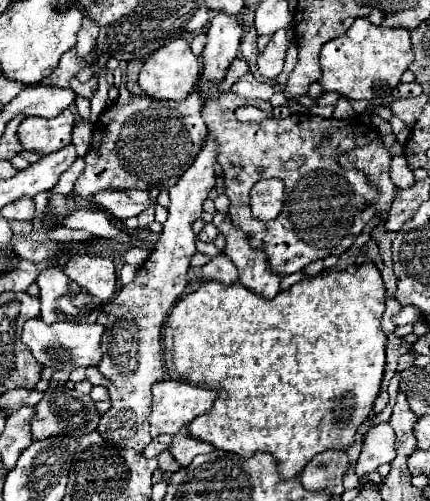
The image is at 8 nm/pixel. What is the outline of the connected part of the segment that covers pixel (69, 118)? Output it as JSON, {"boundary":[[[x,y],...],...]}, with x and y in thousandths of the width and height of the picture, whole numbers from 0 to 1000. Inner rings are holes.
{"boundary":[[[163,218],[144,222],[126,238],[60,234],[42,253],[42,277],[56,301],[84,301],[93,309],[112,309],[163,285],[167,253],[172,253],[172,226]]]}

